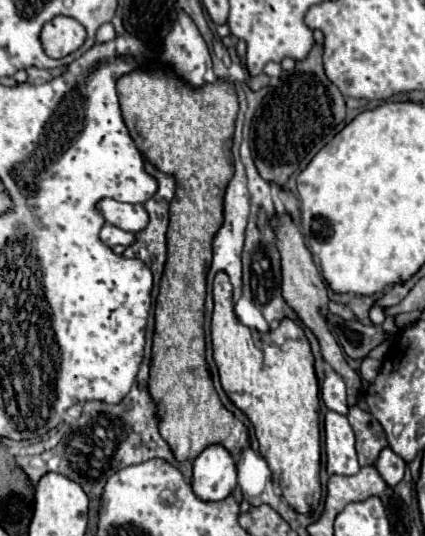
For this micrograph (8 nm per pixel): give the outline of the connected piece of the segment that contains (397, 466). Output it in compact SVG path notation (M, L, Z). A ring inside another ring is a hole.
M390 447L382 449L382 453L378 455L378 461L376 461L376 469L380 471L382 479L394 487L396 483L400 483L400 479L404 477L404 469L406 469L406 461L396 455Z

